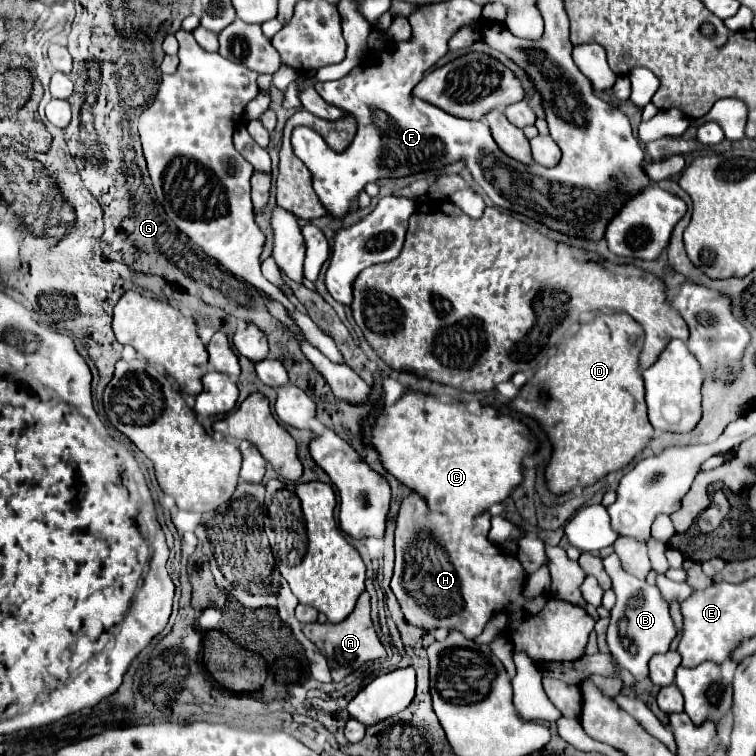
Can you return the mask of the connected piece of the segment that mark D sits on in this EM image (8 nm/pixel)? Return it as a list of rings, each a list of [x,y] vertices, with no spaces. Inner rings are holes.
[[[627,313],[599,315],[593,323],[583,325],[581,331],[549,359],[547,367],[539,369],[537,375],[525,383],[519,397],[511,401],[511,407],[517,413],[537,419],[553,443],[553,455],[545,469],[545,477],[555,495],[569,493],[577,485],[593,485],[607,473],[627,467],[649,443],[653,427],[647,419],[645,383],[639,373],[643,339],[645,333],[641,325]]]

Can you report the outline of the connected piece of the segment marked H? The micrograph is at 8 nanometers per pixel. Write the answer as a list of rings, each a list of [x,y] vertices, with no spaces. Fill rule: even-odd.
[[[411,493],[403,499],[399,515],[397,515],[397,529],[395,529],[395,573],[391,579],[391,591],[395,593],[405,619],[421,629],[437,629],[447,627],[449,631],[461,631],[465,637],[477,637],[485,623],[497,615],[505,613],[509,617],[509,637],[513,641],[515,651],[527,653],[535,665],[547,663],[563,663],[563,661],[577,661],[585,653],[585,645],[589,633],[595,627],[595,619],[581,607],[559,601],[553,595],[539,595],[537,599],[529,599],[523,595],[525,585],[525,571],[517,555],[507,555],[501,547],[493,545],[487,539],[491,515],[483,513],[477,515],[471,527],[455,527],[445,517],[435,517],[421,495]]]

